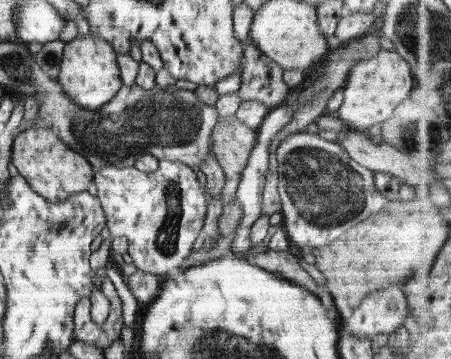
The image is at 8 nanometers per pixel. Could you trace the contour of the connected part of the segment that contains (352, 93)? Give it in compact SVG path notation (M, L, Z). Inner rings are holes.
M380 50L374 57L358 61L348 73L343 90L343 102L338 109L338 117L351 129L367 131L373 125L395 117L397 106L412 93L414 87L410 65L399 51Z

